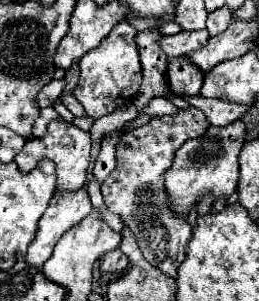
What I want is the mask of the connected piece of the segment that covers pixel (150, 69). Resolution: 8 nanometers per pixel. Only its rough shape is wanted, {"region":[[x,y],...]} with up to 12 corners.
{"region":[[157,29],[137,33],[143,81],[133,97],[137,115],[149,99],[165,97],[179,109],[191,105],[169,93],[167,57]]}

